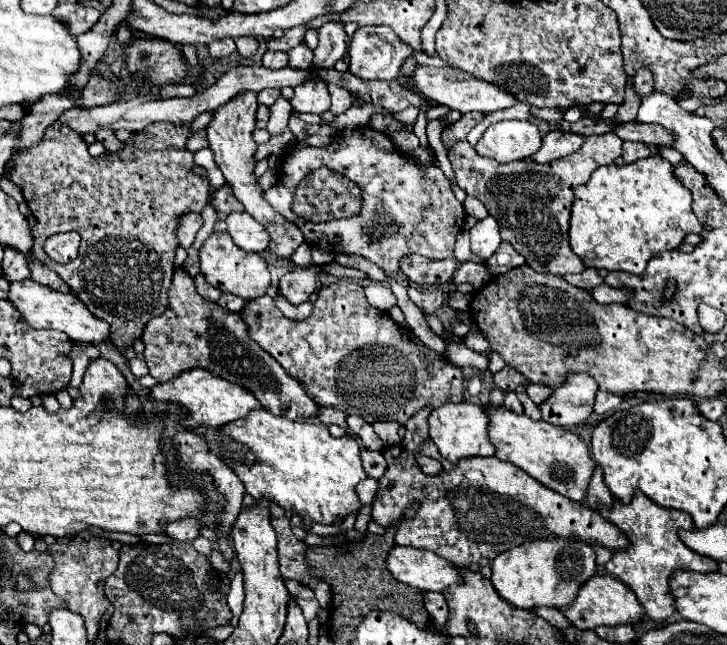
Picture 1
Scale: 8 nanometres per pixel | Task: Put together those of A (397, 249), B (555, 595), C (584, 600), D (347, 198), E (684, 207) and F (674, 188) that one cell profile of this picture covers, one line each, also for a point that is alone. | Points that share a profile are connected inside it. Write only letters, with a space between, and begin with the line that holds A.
A
B
C
D
E F

